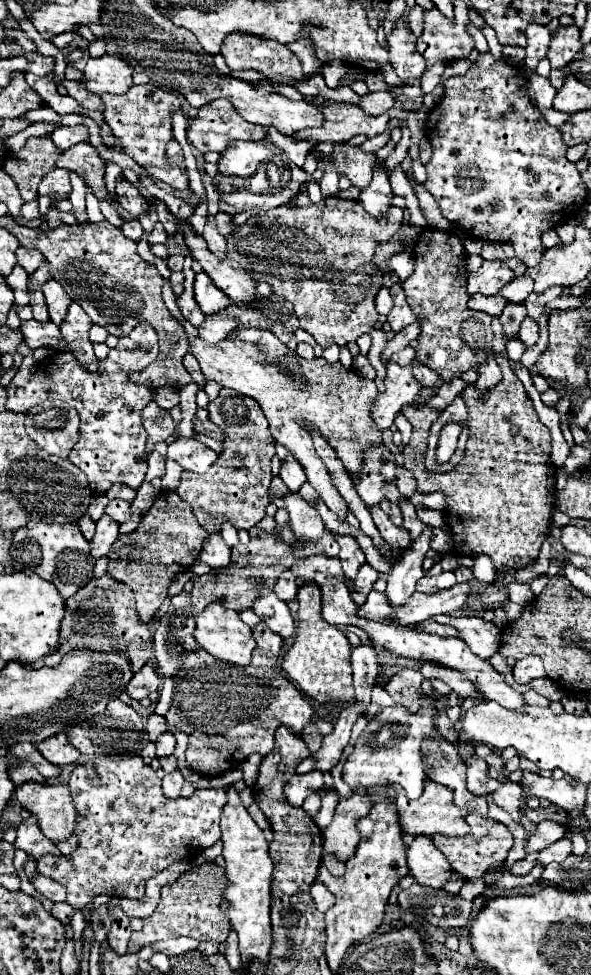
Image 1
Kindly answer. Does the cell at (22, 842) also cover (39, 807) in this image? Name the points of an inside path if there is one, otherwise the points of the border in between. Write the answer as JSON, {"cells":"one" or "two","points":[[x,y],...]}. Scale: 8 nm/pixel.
{"cells":"two","points":[[27,815],[35,817],[38,820],[38,825],[39,828],[42,830],[42,833],[49,840],[52,840],[54,843],[56,843]]}

